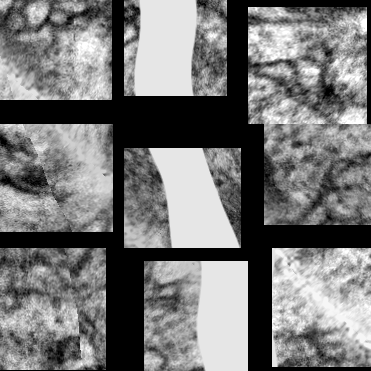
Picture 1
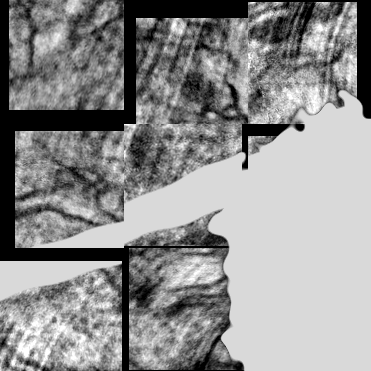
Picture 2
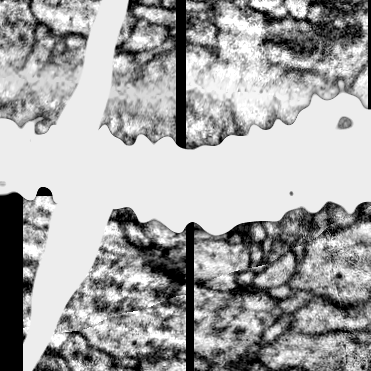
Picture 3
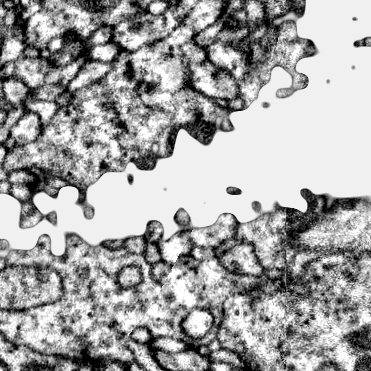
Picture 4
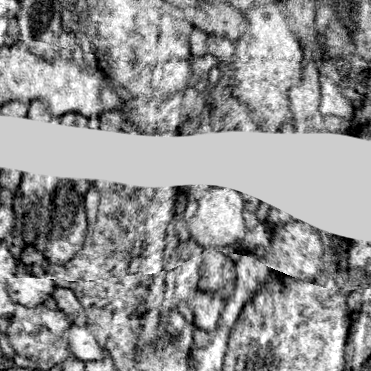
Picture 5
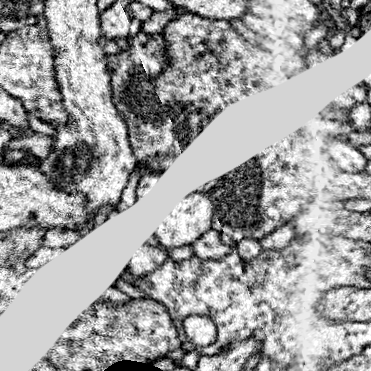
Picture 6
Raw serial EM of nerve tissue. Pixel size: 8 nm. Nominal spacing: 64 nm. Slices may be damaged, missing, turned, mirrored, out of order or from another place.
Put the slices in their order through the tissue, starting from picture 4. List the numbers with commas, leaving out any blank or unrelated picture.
4, 6, 1, 3, 2, 5

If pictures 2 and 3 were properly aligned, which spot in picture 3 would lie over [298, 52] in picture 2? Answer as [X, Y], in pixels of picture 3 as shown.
[311, 71]

